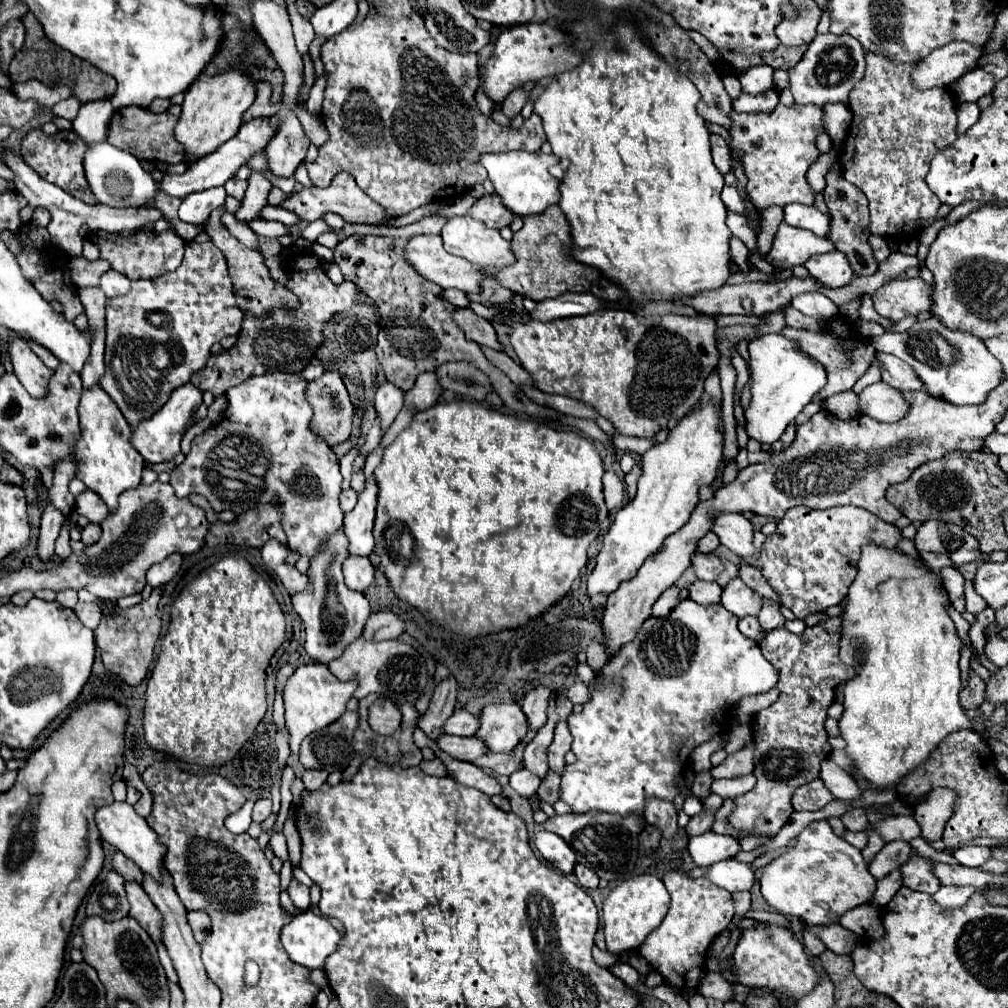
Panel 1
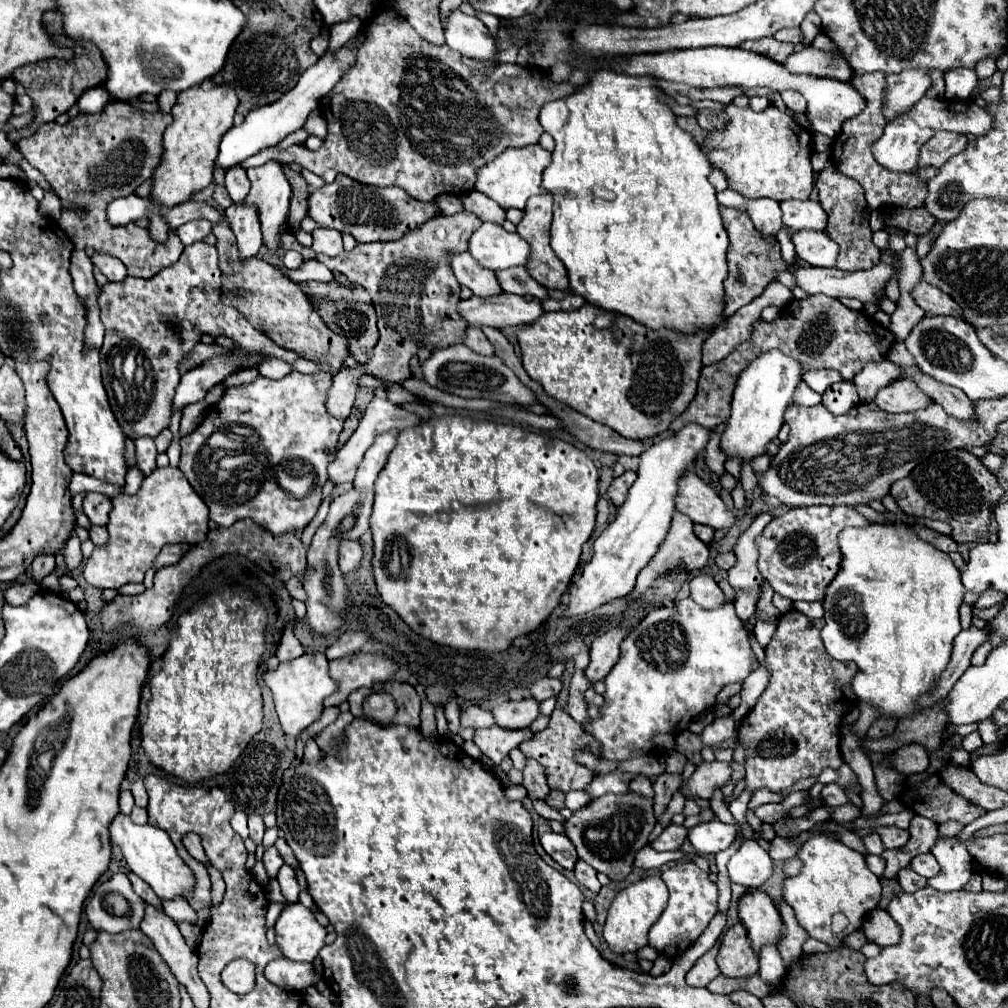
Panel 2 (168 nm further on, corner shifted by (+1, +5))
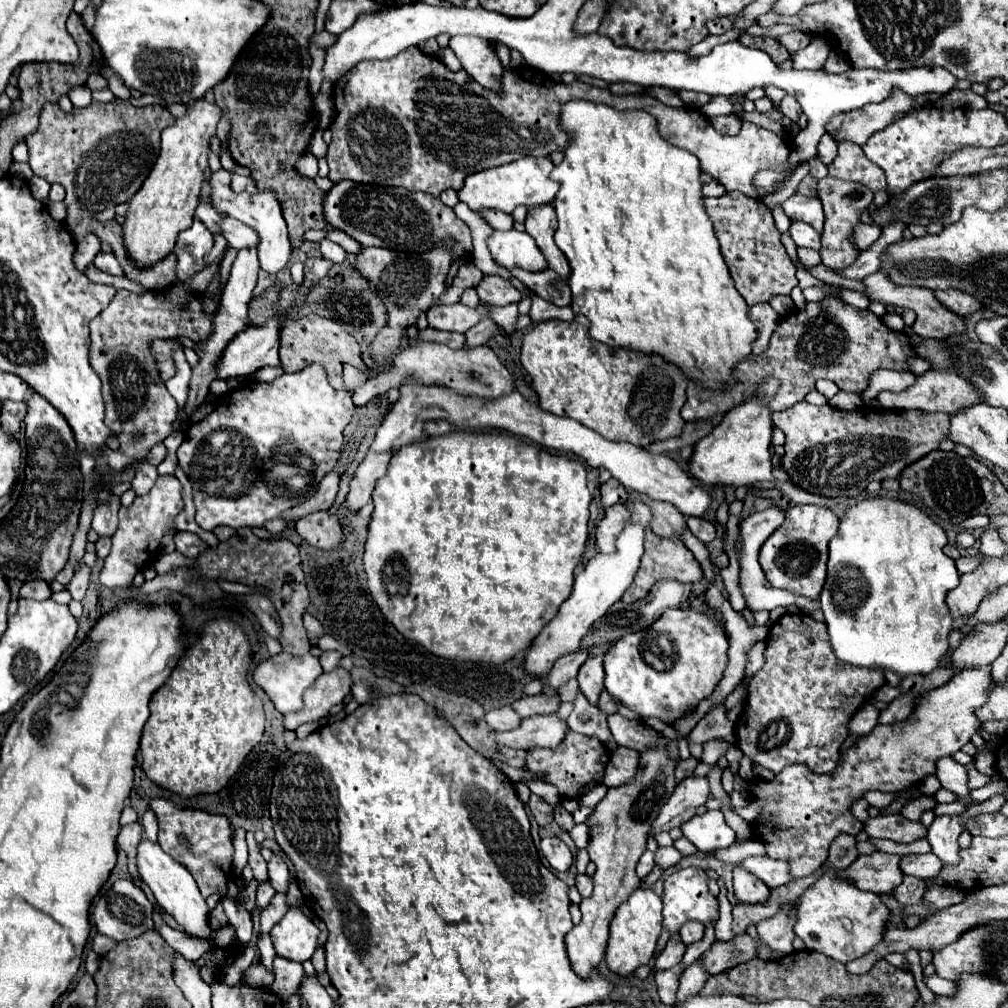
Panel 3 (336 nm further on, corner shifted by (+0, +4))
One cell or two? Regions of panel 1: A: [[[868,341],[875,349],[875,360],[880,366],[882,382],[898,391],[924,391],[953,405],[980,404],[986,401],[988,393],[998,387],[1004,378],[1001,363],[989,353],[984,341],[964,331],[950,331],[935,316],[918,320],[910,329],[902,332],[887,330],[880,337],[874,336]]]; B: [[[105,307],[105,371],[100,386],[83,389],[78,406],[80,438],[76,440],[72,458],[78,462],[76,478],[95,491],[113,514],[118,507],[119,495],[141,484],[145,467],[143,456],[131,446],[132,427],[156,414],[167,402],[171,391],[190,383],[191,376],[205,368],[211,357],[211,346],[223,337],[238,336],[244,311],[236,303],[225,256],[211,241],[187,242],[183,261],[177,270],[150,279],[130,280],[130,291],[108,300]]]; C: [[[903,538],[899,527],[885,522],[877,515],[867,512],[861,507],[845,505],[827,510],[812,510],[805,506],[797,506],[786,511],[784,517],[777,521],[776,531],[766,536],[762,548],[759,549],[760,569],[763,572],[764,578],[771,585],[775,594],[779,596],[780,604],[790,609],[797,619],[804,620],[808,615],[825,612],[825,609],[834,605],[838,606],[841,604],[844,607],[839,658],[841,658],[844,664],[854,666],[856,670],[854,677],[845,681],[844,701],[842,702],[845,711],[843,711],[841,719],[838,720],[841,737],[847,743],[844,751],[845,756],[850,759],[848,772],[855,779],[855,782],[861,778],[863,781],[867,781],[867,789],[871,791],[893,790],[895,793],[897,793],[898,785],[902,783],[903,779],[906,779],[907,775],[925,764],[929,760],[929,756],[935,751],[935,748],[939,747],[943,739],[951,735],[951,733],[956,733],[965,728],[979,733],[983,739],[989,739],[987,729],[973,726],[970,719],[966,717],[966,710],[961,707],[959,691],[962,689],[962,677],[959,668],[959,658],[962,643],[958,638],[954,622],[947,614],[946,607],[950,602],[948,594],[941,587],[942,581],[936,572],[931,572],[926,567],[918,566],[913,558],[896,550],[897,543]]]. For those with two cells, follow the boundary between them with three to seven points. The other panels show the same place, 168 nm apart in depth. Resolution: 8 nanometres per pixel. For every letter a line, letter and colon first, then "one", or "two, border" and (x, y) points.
A: two, border (875, 352), (890, 353), (906, 362), (917, 375), (924, 390)
B: two, border (100, 386), (119, 409), (131, 428)
C: two, border (895, 550), (866, 544), (859, 551), (858, 570), (848, 586), (846, 599), (841, 604)

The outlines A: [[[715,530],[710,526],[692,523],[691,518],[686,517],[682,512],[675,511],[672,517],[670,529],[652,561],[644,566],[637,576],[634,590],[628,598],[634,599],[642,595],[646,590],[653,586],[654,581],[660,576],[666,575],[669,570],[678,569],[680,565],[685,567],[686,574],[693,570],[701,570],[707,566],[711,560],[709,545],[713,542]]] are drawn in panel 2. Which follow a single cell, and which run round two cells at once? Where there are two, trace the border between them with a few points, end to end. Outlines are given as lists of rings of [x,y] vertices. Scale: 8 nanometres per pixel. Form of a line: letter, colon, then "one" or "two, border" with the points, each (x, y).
A: two, border (693, 523), (693, 533), (708, 545)

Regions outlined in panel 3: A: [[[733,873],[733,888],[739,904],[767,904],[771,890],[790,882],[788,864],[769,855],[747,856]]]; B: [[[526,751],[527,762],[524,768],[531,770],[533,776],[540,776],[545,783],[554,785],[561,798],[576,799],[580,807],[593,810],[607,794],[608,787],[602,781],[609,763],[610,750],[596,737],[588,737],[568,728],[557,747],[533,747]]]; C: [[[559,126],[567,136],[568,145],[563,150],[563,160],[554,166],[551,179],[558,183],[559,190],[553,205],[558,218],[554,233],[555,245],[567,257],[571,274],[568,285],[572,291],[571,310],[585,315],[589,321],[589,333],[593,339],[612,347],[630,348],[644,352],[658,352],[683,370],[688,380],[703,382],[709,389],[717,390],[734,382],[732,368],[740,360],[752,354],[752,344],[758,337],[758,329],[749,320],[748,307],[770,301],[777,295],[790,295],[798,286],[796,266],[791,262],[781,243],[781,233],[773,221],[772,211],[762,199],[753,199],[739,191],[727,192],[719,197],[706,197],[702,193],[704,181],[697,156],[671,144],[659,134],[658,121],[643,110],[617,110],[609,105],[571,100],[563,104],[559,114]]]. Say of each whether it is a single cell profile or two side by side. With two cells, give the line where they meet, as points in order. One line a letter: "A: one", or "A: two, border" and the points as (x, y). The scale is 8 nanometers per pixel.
A: two, border (737, 865), (748, 870), (770, 890)
B: two, border (602, 782), (590, 786), (577, 799)
C: two, border (704, 196), (704, 206), (720, 246), (722, 259), (729, 271), (734, 288), (748, 306)

